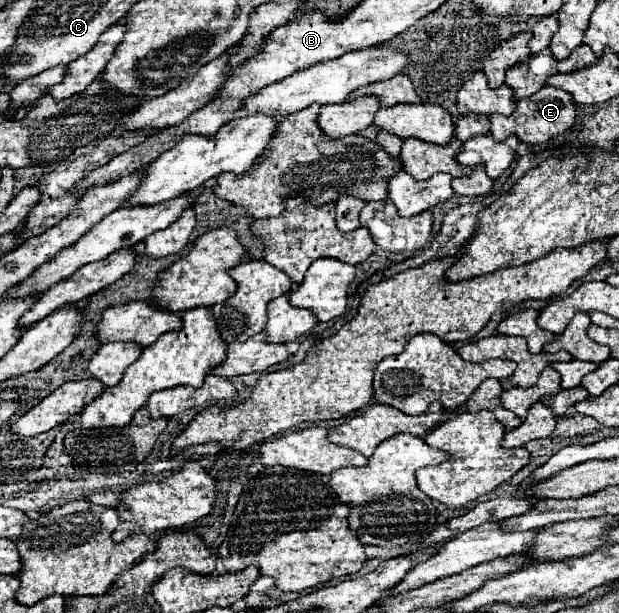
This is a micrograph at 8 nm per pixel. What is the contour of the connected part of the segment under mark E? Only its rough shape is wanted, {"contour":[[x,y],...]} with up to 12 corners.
{"contour":[[545,85],[491,115],[489,135],[545,143],[575,123],[569,93]]}

